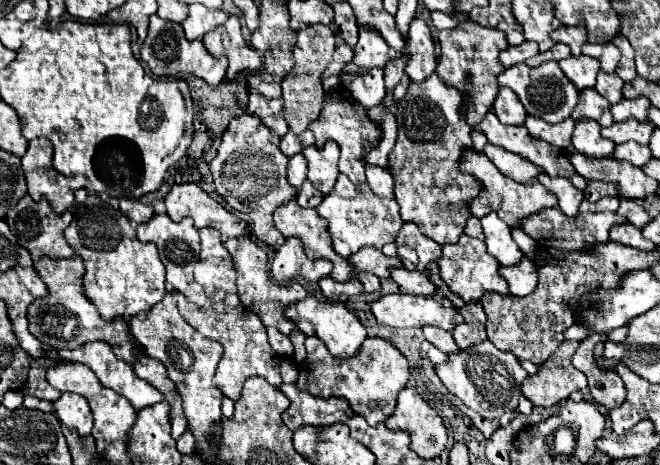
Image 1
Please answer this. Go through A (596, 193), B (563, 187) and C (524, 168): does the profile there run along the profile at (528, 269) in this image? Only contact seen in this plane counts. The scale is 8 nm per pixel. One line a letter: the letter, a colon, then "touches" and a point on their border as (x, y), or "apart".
A: apart
B: apart
C: apart

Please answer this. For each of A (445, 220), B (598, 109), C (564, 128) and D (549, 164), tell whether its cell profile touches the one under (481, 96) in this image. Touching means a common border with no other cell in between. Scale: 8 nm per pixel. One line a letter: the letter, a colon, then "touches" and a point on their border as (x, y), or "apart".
A: touches (450, 86)
B: apart
C: apart
D: touches (482, 119)

